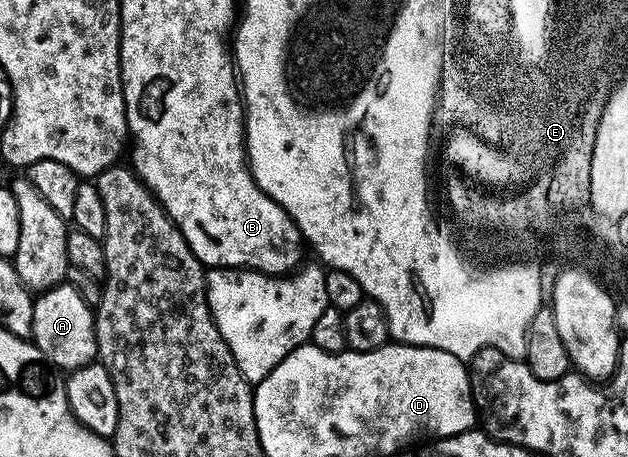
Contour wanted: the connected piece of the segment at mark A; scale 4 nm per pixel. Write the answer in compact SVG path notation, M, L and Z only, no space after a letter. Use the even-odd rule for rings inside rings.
M65 281L33 298L30 339L52 366L64 373L77 371L97 358L94 311L74 284Z

